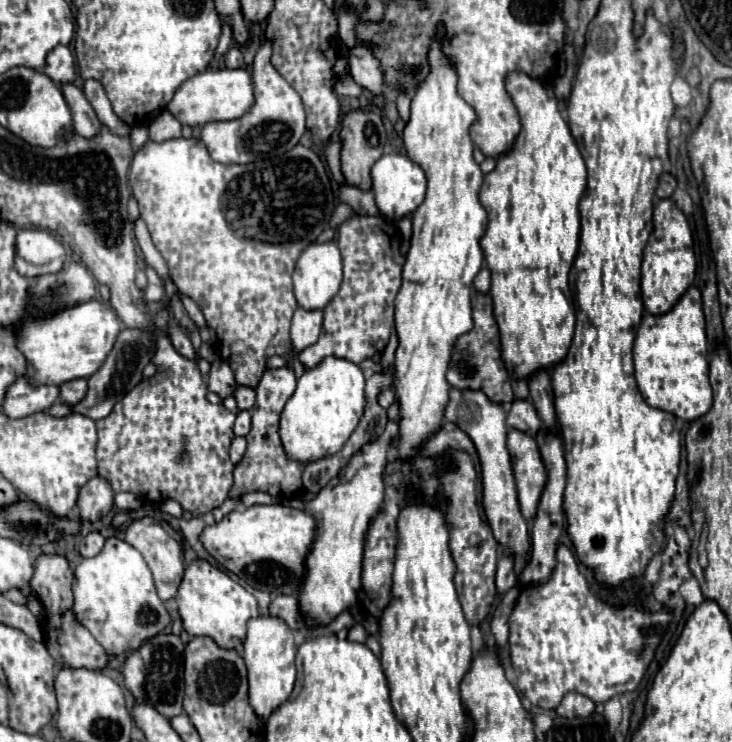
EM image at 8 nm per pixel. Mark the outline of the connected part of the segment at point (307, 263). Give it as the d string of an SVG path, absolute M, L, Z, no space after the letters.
M312 242L308 248L304 248L296 262L292 280L294 280L296 300L302 308L308 308L308 310L324 308L332 300L332 296L338 292L342 282L342 254L336 242L324 242L324 244Z

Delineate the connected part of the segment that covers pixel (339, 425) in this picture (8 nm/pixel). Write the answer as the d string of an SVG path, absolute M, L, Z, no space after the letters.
M326 356L314 368L308 368L296 384L296 392L284 406L280 418L280 436L288 456L300 462L312 462L342 450L350 434L360 424L366 410L366 376L350 360Z

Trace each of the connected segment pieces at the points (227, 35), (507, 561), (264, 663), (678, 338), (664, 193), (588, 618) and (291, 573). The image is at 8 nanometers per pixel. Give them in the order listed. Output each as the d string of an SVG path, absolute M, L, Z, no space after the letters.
M222 24L222 36L220 36L220 44L218 44L218 50L216 50L216 60L212 60L212 66L218 66L220 62L220 56L226 54L226 50L230 48L232 44L232 26L230 24Z
M500 556L500 560L498 560L498 570L496 570L496 594L498 594L498 596L504 596L514 584L516 584L516 576L514 576L512 558Z
M258 616L256 620L248 622L248 636L242 650L242 658L248 670L248 702L262 722L268 722L272 712L276 712L292 694L296 680L294 656L294 634L280 618Z
M690 286L670 312L662 316L644 314L634 340L634 366L638 390L652 408L670 412L686 422L710 410L714 394L708 382L708 340L702 298L696 286Z
M662 174L662 176L660 176L660 182L658 182L658 188L656 188L656 196L658 196L658 198L670 198L670 194L674 192L674 188L676 188L674 176Z
M568 546L556 548L556 566L544 584L524 584L520 588L518 602L510 616L510 658L516 672L516 688L538 708L556 708L564 694L578 692L592 702L600 704L616 694L632 692L640 684L662 632L670 622L666 608L650 614L640 606L612 608L604 600L598 600L578 572L578 564Z
M272 504L232 510L220 522L202 530L200 542L206 552L240 580L270 596L296 594L304 578L304 556L314 540L316 520L302 510Z

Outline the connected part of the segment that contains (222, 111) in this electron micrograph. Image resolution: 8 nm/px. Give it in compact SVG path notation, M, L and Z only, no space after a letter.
M218 68L218 70L204 70L198 72L196 76L188 78L184 84L178 86L174 92L174 98L168 102L166 110L180 120L182 124L194 128L194 126L204 126L214 120L234 120L240 118L250 106L252 106L252 78L250 72L238 68Z

